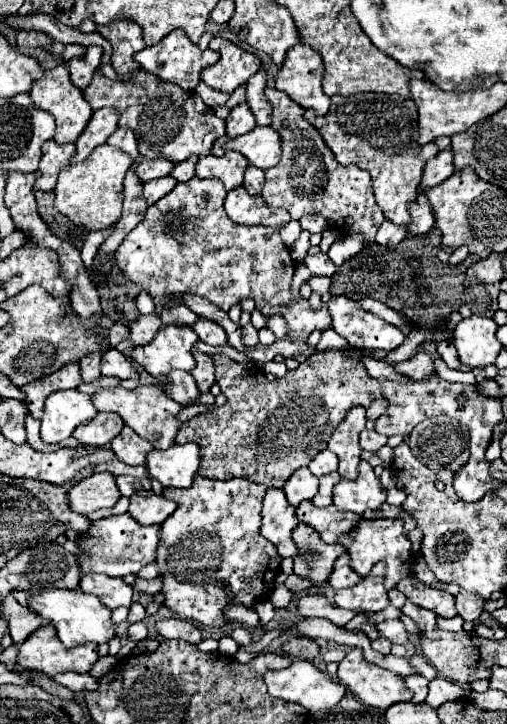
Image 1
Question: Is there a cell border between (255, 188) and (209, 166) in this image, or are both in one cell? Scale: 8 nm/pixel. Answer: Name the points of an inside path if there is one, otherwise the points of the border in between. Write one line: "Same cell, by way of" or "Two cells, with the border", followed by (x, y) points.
Two cells, with the border (243, 186), (244, 174), (246, 168), (250, 164)

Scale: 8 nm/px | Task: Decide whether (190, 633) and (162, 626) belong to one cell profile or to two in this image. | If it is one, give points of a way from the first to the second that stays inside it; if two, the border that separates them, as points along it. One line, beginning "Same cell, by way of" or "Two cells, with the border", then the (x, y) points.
Same cell, by way of (176, 626)

